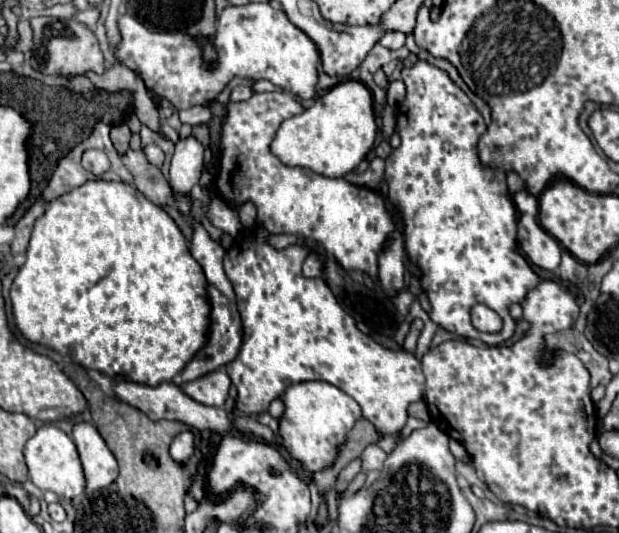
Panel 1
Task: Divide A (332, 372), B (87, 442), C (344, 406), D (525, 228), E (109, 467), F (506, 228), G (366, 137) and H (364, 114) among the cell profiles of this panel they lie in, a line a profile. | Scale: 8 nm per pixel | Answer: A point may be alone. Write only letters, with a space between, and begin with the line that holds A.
A
B E
C
D
F
G H

